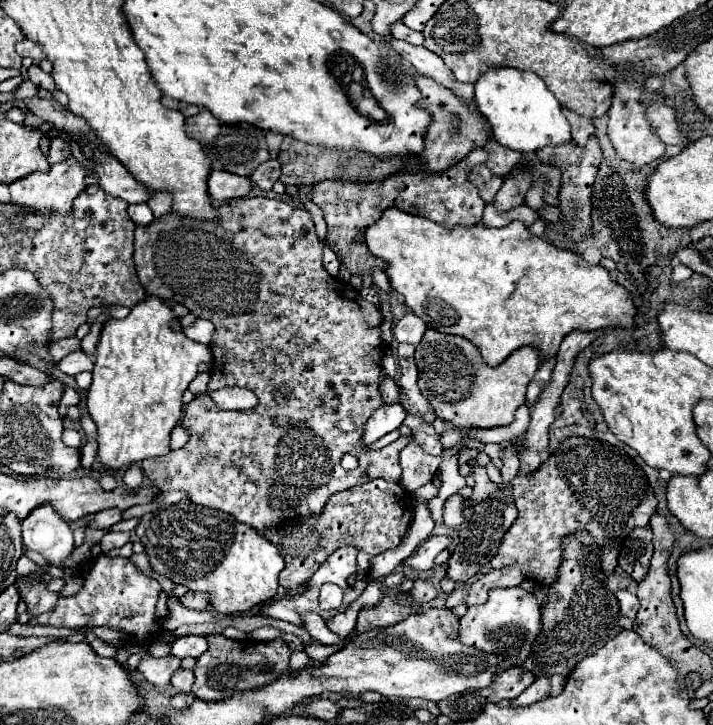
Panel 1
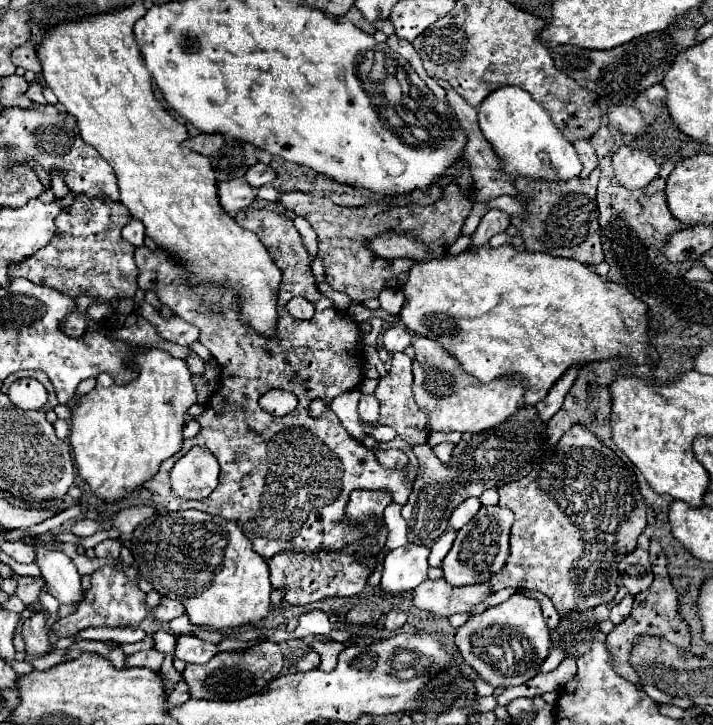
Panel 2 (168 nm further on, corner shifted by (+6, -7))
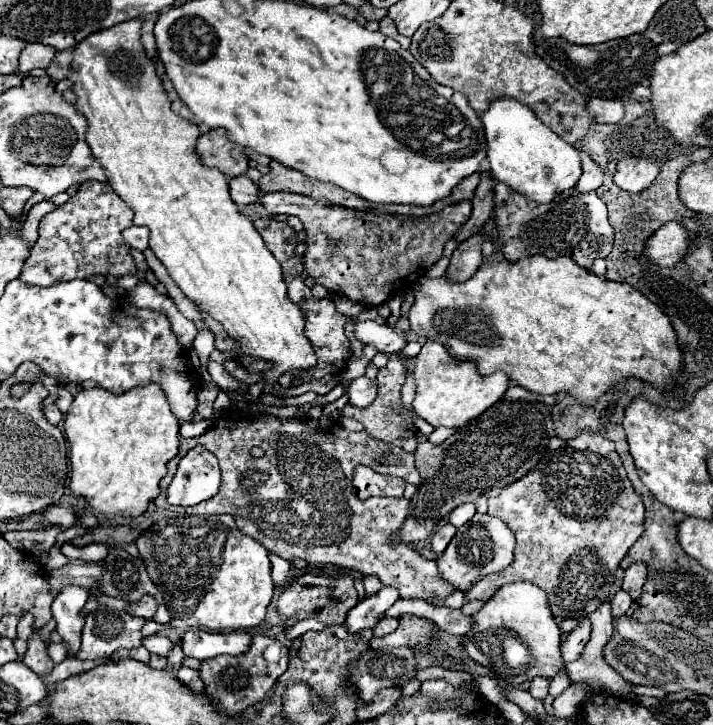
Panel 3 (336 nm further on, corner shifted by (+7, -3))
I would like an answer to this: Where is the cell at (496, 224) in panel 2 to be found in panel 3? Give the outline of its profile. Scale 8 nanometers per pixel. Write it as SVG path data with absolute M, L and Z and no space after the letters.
M484 232L468 238L468 242L460 244L450 260L450 266L446 270L446 278L452 282L462 282L474 276L474 272L478 270L478 266L482 264L482 252L480 252L480 244L482 244L482 236Z

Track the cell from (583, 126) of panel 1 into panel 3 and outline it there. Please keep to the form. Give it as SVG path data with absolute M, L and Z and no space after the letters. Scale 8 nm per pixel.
M582 152L582 176L576 184L578 192L594 192L602 186L602 170L598 168L598 164L594 164L594 160Z

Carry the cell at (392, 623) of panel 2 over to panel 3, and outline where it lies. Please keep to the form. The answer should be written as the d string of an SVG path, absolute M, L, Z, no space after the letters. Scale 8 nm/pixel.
M384 618L384 620L380 620L380 624L372 630L372 634L374 634L374 636L386 636L386 634L394 632L396 626L398 626L398 618Z

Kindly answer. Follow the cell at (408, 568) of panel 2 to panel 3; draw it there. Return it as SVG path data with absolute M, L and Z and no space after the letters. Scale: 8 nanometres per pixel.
M384 586L378 594L370 596L370 598L364 598L362 602L358 602L350 612L348 612L348 618L346 618L346 632L348 634L354 634L358 636L362 630L366 628L374 628L382 618L384 618L384 612L398 600L398 592L396 588L388 588Z

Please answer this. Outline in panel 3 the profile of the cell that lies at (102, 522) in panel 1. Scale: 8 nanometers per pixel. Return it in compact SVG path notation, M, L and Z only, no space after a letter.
M50 506L50 508L46 508L42 514L44 514L44 518L46 518L50 524L72 526L72 524L76 522L72 510L70 510L70 508L62 508L62 506Z

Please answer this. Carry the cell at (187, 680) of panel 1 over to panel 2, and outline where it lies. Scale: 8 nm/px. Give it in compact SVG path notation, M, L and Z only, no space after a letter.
M165 654L165 662L163 662L163 666L161 666L161 676L163 676L165 680L169 680L171 684L177 684L177 682L183 680L181 672L177 672L175 666L173 666L173 654Z

